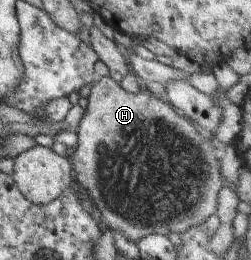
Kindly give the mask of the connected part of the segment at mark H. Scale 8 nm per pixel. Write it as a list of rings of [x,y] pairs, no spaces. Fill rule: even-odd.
[[[110,76],[94,81],[84,115],[77,127],[77,144],[69,157],[74,170],[73,184],[82,187],[100,213],[100,224],[107,230],[120,232],[128,241],[137,242],[152,234],[181,234],[192,226],[213,223],[217,195],[222,187],[219,172],[220,147],[176,111],[161,96],[141,90],[136,94],[124,91]]]

